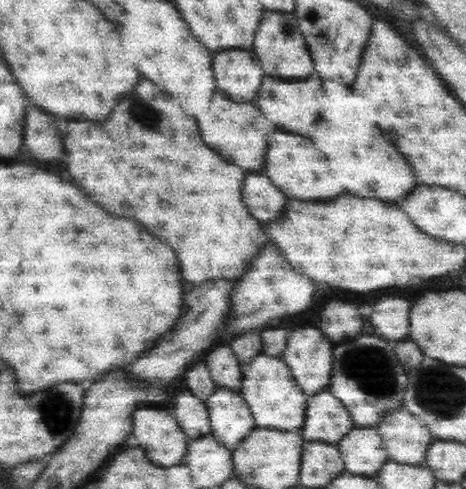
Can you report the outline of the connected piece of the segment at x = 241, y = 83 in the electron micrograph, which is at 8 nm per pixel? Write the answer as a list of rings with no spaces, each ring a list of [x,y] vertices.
[[[253,47],[215,51],[213,66],[220,90],[230,93],[237,101],[257,101],[267,72]]]

